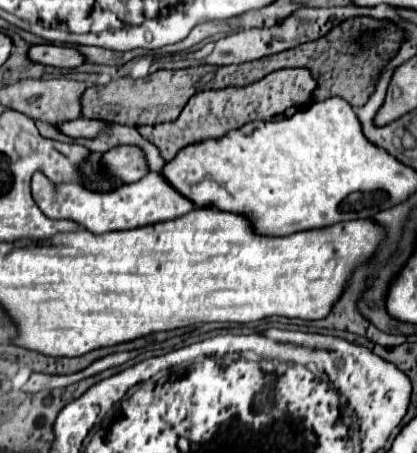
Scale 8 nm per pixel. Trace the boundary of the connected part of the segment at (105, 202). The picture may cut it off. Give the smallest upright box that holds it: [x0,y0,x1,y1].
[31,173,193,233]

